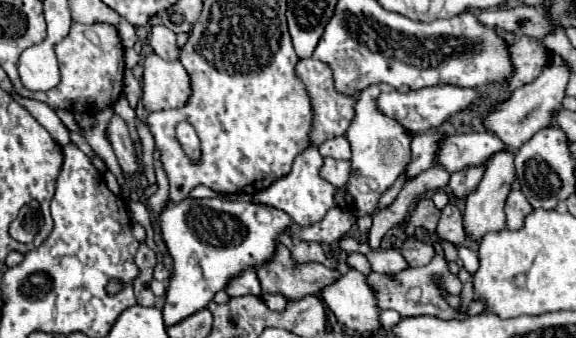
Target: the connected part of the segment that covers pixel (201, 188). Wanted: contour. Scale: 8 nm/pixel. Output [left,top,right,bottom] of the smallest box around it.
[189,185,231,199]

